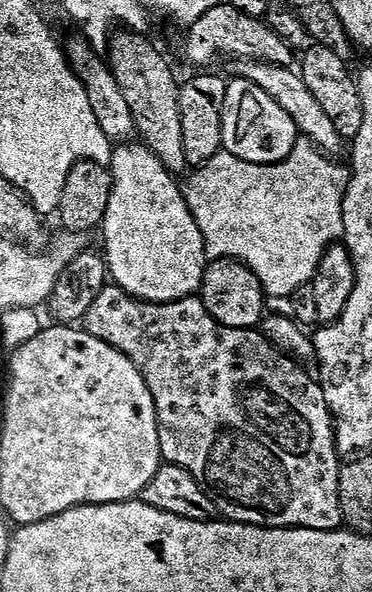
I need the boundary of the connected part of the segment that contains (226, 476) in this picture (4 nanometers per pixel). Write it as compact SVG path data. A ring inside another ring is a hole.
M107 285L99 293L99 297L95 297L91 309L87 309L85 314L83 329L91 333L91 337L99 337L99 341L107 341L107 345L122 351L139 369L155 401L162 460L165 463L174 463L176 467L187 469L187 473L201 480L202 489L211 497L218 512L226 520L234 523L255 524L256 527L303 528L316 531L336 531L342 526L339 509L339 473L342 460L337 453L335 423L333 414L330 413L327 405L327 397L323 393L320 382L314 376L312 379L301 368L304 366L297 359L281 351L260 330L229 328L221 325L209 315L200 298L197 297L176 299L170 303L149 303L129 295L123 288L116 285Z

